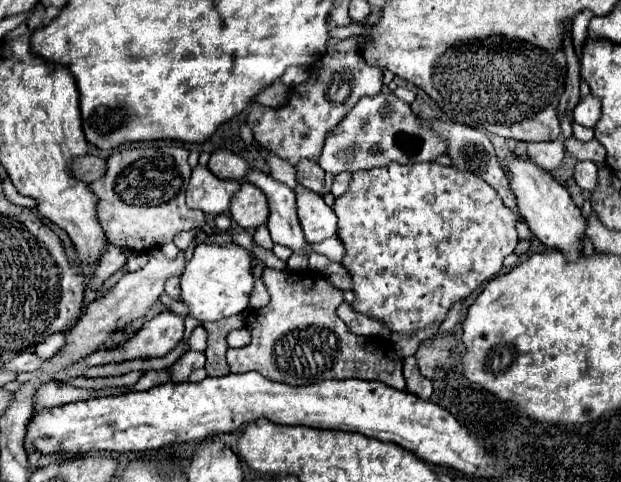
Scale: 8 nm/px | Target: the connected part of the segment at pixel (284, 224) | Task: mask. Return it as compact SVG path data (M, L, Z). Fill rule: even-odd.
M250 168L244 176L246 182L254 184L256 188L260 188L264 192L264 196L268 198L268 208L270 208L270 216L268 216L268 230L272 234L272 240L276 244L288 246L294 252L300 252L306 248L306 240L302 236L302 228L296 216L296 198L294 192L274 180L270 174L264 174L256 168Z

